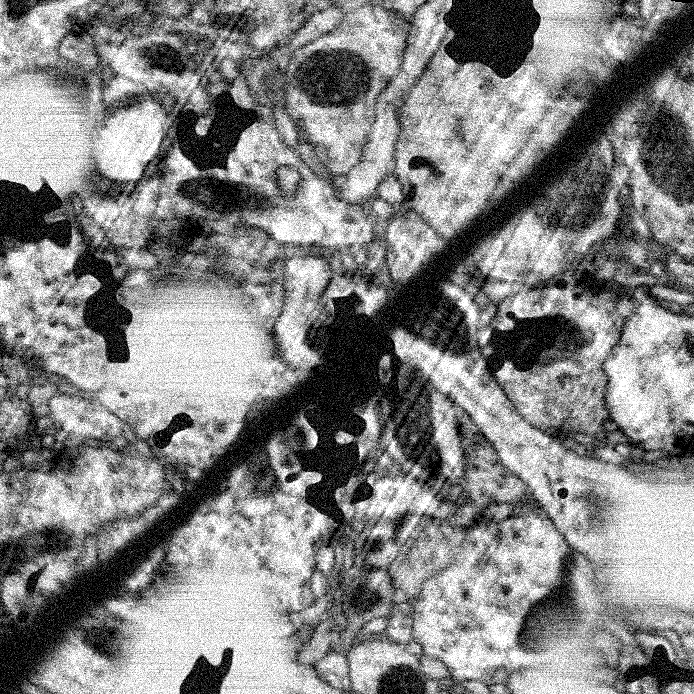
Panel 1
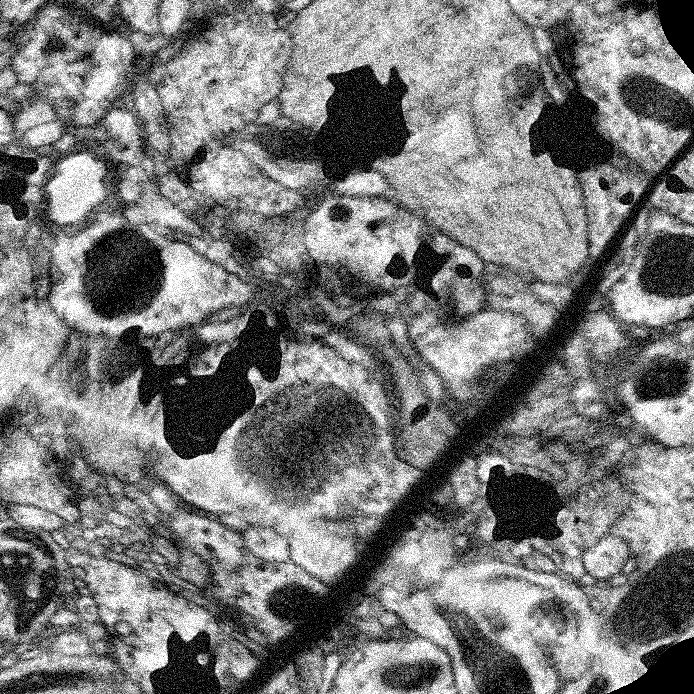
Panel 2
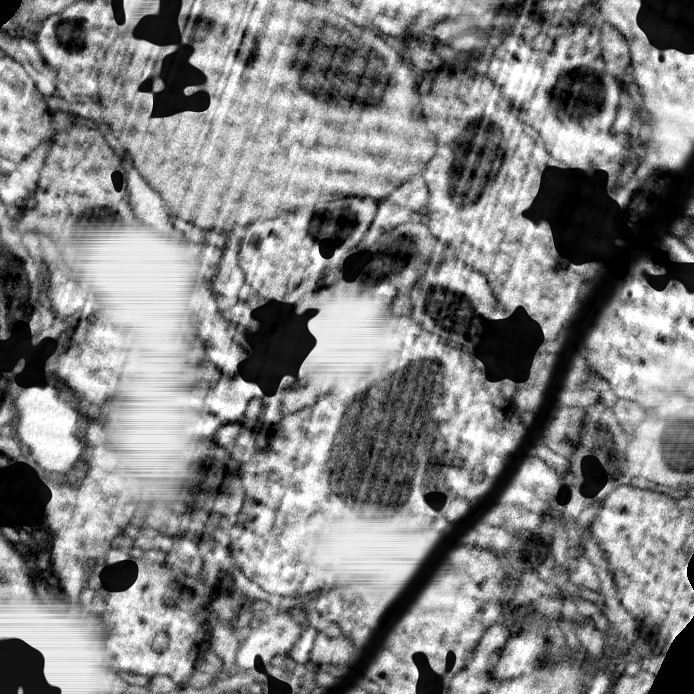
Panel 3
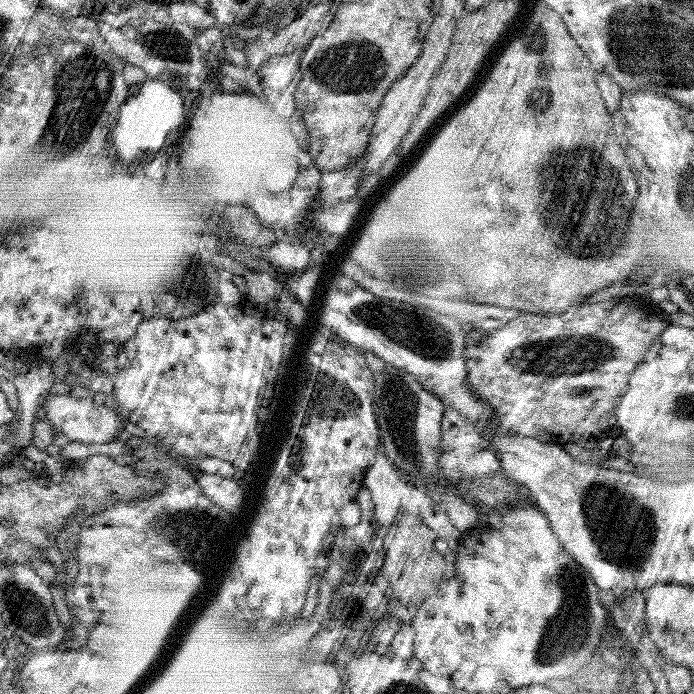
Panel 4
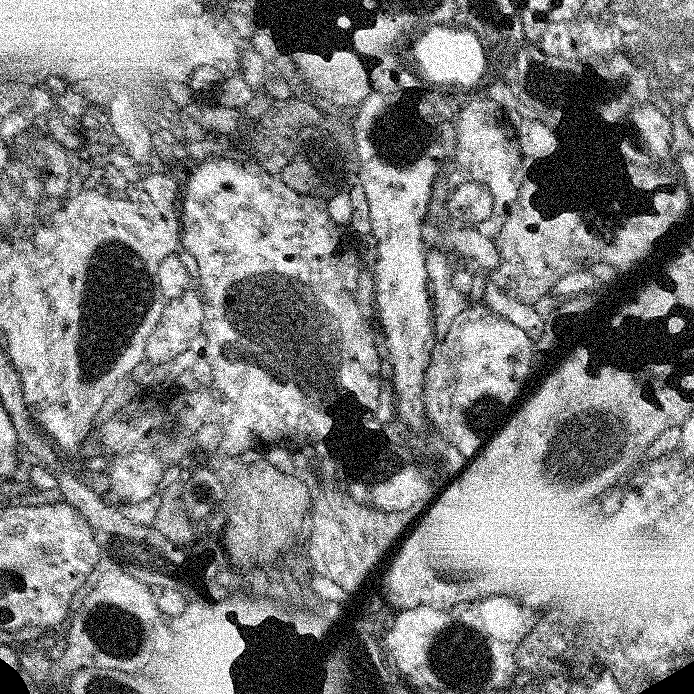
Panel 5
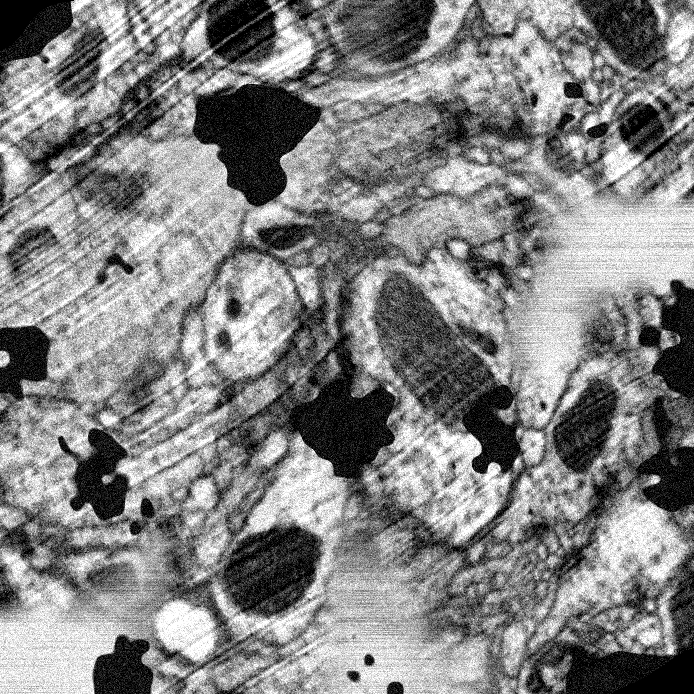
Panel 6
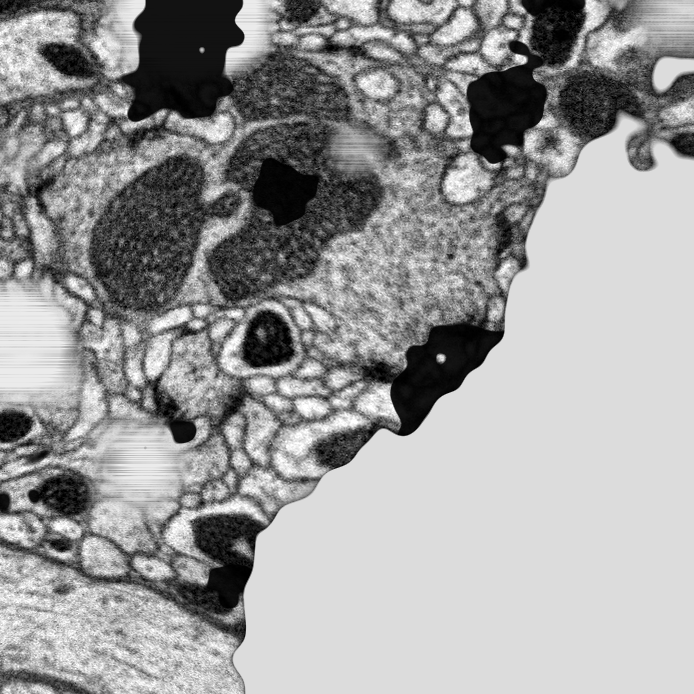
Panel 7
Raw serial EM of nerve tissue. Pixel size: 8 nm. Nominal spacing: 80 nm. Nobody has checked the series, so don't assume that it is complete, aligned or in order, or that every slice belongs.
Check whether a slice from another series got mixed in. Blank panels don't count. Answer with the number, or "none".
7

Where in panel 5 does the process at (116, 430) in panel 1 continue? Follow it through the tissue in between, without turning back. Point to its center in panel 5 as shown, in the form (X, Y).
(135, 136)

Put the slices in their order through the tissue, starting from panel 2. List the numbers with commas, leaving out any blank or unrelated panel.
2, 6, 5, 3, 4, 1

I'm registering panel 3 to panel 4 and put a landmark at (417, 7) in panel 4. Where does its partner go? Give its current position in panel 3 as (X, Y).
(69, 153)

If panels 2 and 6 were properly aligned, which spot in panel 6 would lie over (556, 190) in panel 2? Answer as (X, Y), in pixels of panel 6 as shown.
(175, 156)

